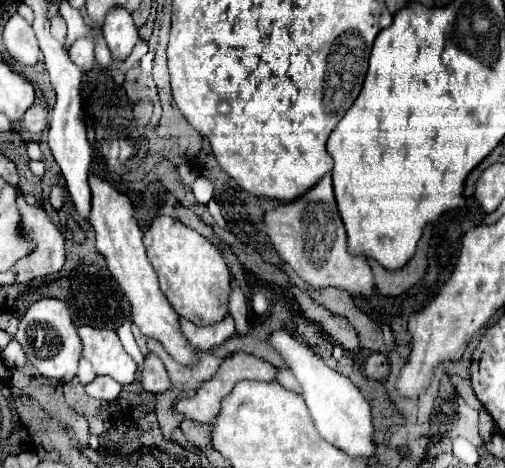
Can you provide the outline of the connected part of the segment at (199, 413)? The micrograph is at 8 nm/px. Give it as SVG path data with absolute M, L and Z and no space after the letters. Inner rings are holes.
M235 352L235 354L231 354L231 356L227 356L223 360L223 364L219 366L219 370L215 372L215 376L211 380L205 380L195 390L195 396L179 400L179 404L175 404L175 410L179 414L195 420L195 422L203 422L203 424L211 422L219 414L221 398L227 396L233 390L235 382L239 382L239 380L275 380L275 368L269 362L265 362L265 360L257 358L257 356L251 356L251 354L245 354L245 352Z

